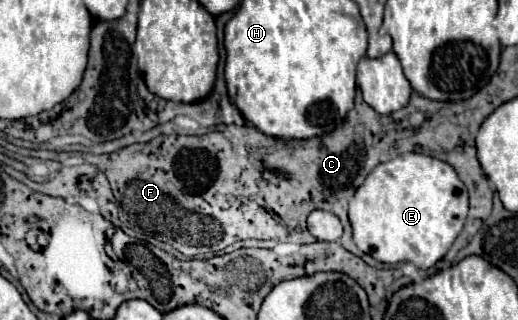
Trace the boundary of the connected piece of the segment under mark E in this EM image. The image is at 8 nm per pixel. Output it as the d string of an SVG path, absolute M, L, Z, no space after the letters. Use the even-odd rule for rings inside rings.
M404 153L378 165L350 201L354 243L380 263L414 263L420 269L434 267L464 227L468 215L468 191L456 171L434 157Z

